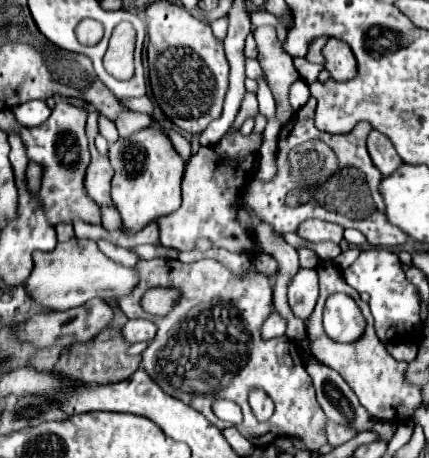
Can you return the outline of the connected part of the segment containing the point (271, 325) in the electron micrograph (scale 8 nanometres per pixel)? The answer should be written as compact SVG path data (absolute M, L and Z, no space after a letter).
M272 313L266 319L266 325L262 325L262 333L266 333L266 337L274 337L274 335L284 335L286 333L286 319L280 317L278 313Z

